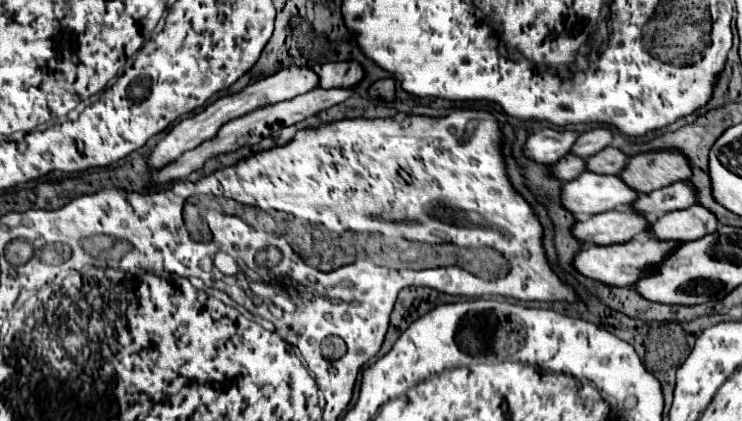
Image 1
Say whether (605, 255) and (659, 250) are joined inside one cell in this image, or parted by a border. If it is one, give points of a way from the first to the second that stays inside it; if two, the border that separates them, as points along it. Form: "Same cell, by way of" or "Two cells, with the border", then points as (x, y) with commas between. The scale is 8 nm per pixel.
Same cell, by way of (631, 261)

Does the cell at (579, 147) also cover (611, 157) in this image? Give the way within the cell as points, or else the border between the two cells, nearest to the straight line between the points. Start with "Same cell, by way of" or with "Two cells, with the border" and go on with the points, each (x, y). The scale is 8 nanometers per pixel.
Two cells, with the border (587, 159), (590, 156), (594, 156), (594, 154), (599, 154), (600, 150), (603, 150), (604, 148), (607, 148), (611, 145)

